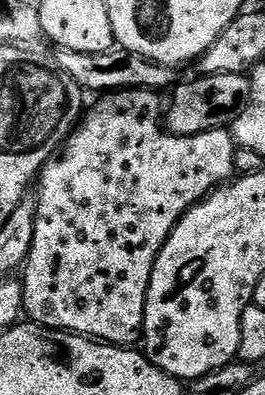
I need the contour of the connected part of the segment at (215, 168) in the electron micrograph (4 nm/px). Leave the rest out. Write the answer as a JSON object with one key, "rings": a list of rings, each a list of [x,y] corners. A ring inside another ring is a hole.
{"rings":[[[131,89],[115,91],[107,94],[94,108],[85,112],[84,118],[70,132],[60,154],[51,159],[42,169],[36,180],[36,237],[32,237],[30,256],[26,258],[24,270],[20,275],[22,284],[22,310],[25,318],[42,327],[50,327],[53,331],[71,331],[74,335],[85,335],[88,339],[96,339],[115,345],[133,344],[134,338],[139,338],[144,313],[148,285],[152,277],[152,269],[158,260],[160,249],[168,241],[172,229],[192,208],[201,203],[211,191],[231,182],[235,178],[234,151],[236,144],[233,134],[226,129],[212,129],[199,135],[172,135],[160,122],[164,115],[164,103],[160,100],[159,92]]]}

